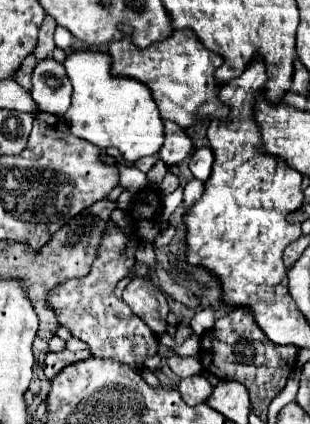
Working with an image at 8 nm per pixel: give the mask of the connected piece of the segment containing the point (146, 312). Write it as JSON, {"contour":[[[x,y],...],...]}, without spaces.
{"contour":[[[132,278],[132,282],[124,288],[122,298],[154,334],[162,334],[166,330],[168,302],[162,290],[158,290],[150,280]]]}

